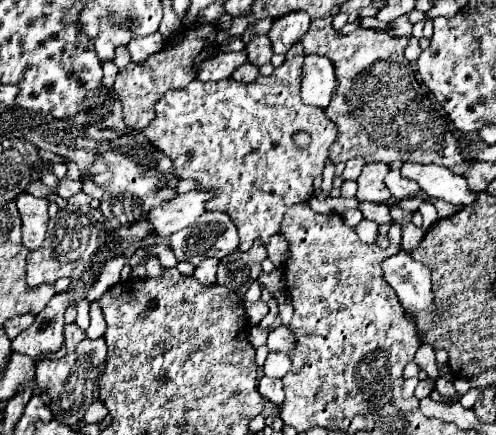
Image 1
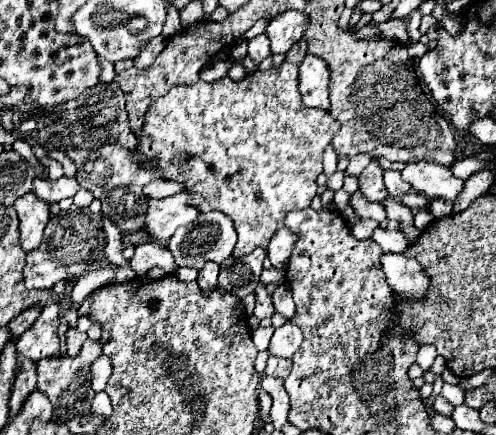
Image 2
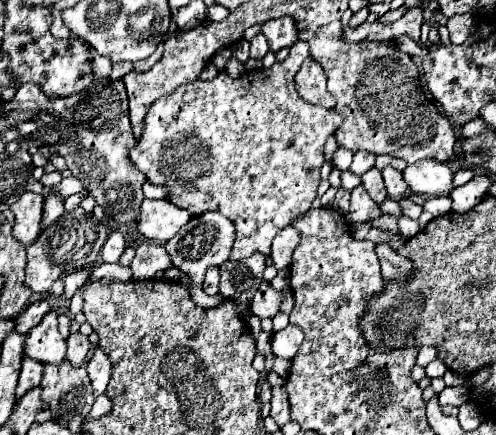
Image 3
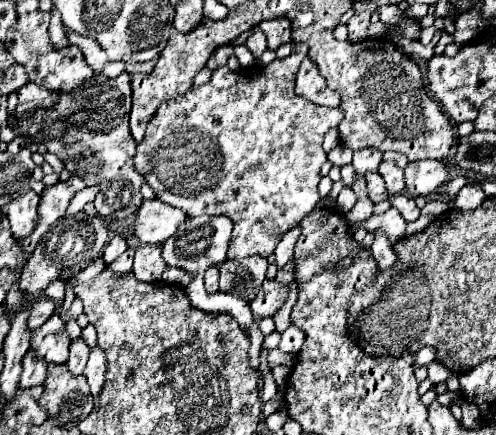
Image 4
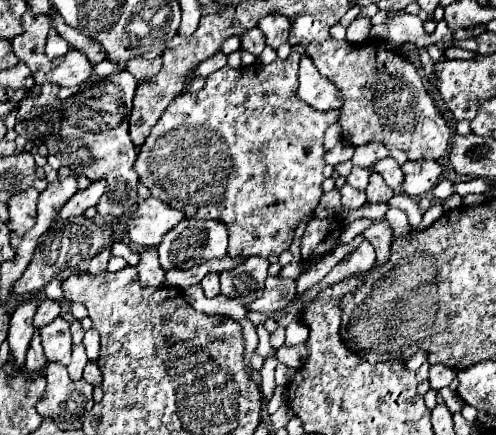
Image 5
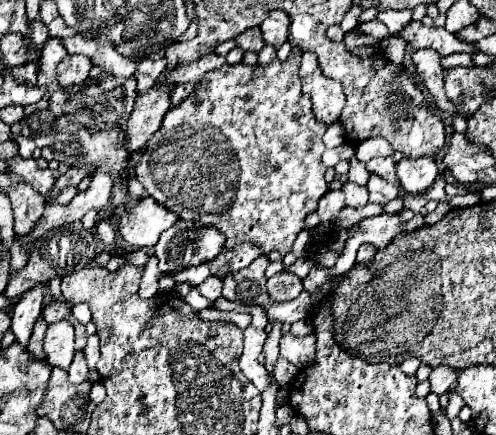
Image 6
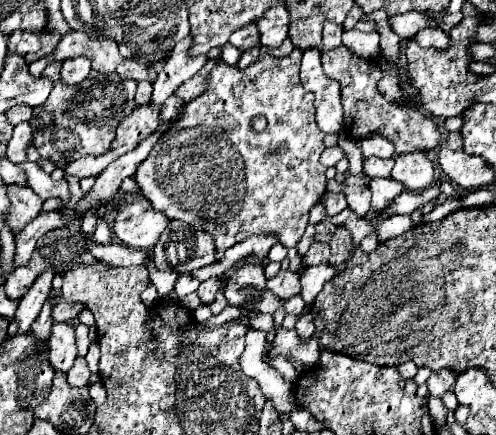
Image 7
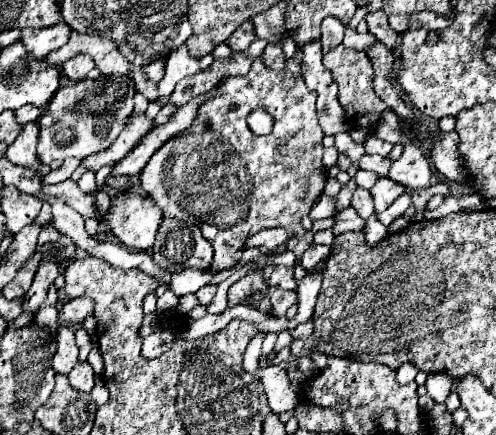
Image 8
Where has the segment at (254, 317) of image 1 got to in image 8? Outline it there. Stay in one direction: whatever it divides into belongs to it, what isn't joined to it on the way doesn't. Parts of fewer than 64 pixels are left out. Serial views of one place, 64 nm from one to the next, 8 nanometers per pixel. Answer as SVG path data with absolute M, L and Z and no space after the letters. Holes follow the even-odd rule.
M276 266L268 286L276 286L276 288L286 288L286 290L296 290L296 280L294 280L294 268L292 266Z

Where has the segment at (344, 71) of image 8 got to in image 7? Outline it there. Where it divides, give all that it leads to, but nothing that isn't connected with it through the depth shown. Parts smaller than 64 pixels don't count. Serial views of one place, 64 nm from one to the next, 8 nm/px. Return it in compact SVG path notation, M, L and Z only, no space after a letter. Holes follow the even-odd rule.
M338 46L338 48L322 54L322 66L330 78L340 82L344 124L352 136L366 138L372 134L380 134L396 146L398 154L416 152L416 150L426 152L426 150L436 150L440 146L442 136L440 136L436 124L428 116L424 116L416 106L392 104L376 92L376 82L378 82L382 70L376 66L376 72L374 72L374 64L370 60L366 62L360 56L356 56L354 52L346 50L344 46Z

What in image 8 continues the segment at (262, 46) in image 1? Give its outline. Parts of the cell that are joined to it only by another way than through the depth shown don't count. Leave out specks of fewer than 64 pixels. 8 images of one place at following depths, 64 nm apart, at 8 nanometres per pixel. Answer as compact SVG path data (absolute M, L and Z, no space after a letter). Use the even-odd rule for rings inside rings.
M244 22L244 24L240 24L240 26L230 34L230 38L226 40L226 44L228 44L234 52L240 52L240 50L246 50L254 38L256 38L256 36L254 36L254 32L252 32L252 22Z

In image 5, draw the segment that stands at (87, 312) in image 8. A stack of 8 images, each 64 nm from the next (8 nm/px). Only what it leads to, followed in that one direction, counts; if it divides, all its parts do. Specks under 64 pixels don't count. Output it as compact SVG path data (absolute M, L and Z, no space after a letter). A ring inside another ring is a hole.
M44 300L44 302L40 302L40 306L38 306L36 318L34 318L34 326L36 326L36 328L46 326L46 324L52 322L56 316L62 316L62 306L60 306L60 302L56 302L56 300Z

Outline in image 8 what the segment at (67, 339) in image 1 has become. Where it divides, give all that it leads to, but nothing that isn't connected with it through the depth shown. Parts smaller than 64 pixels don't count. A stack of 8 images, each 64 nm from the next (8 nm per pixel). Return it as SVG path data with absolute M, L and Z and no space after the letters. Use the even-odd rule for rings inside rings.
M80 362L70 374L68 374L68 378L70 378L70 386L74 388L74 390L78 390L78 392L90 392L92 390L92 386L94 386L94 370L92 370L92 366L88 364L88 362Z

